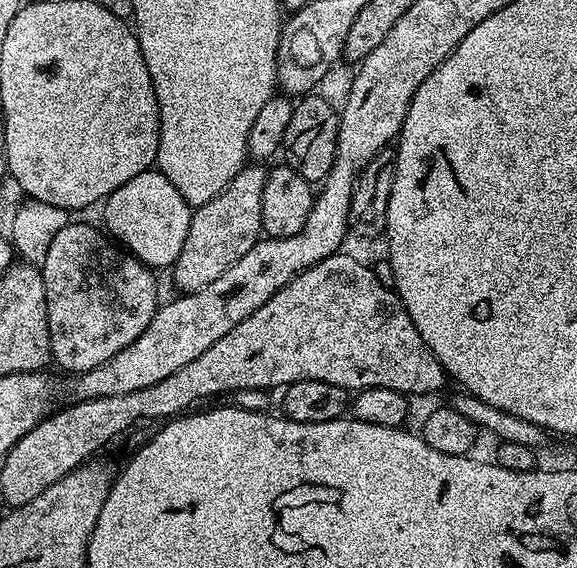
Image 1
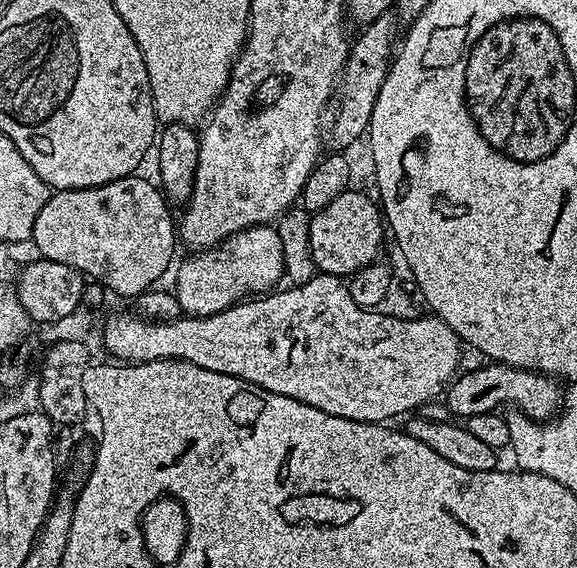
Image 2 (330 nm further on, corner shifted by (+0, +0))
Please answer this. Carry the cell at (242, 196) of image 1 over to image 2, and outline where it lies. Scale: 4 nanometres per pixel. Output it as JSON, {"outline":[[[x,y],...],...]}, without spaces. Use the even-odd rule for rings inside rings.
{"outline":[[[384,12],[378,18],[374,18],[374,22],[363,25],[360,37],[353,39],[348,51],[348,58],[344,63],[344,71],[340,73],[340,79],[338,81],[338,91],[334,96],[334,108],[340,113],[332,120],[332,144],[333,149],[340,150],[348,148],[356,139],[363,137],[368,130],[368,123],[372,117],[372,111],[374,110],[374,102],[378,102],[378,90],[382,90],[382,82],[386,78],[388,73],[388,65],[392,63],[392,57],[394,55],[394,40],[392,44],[392,35],[396,32],[396,24],[398,20],[392,12]]]}

